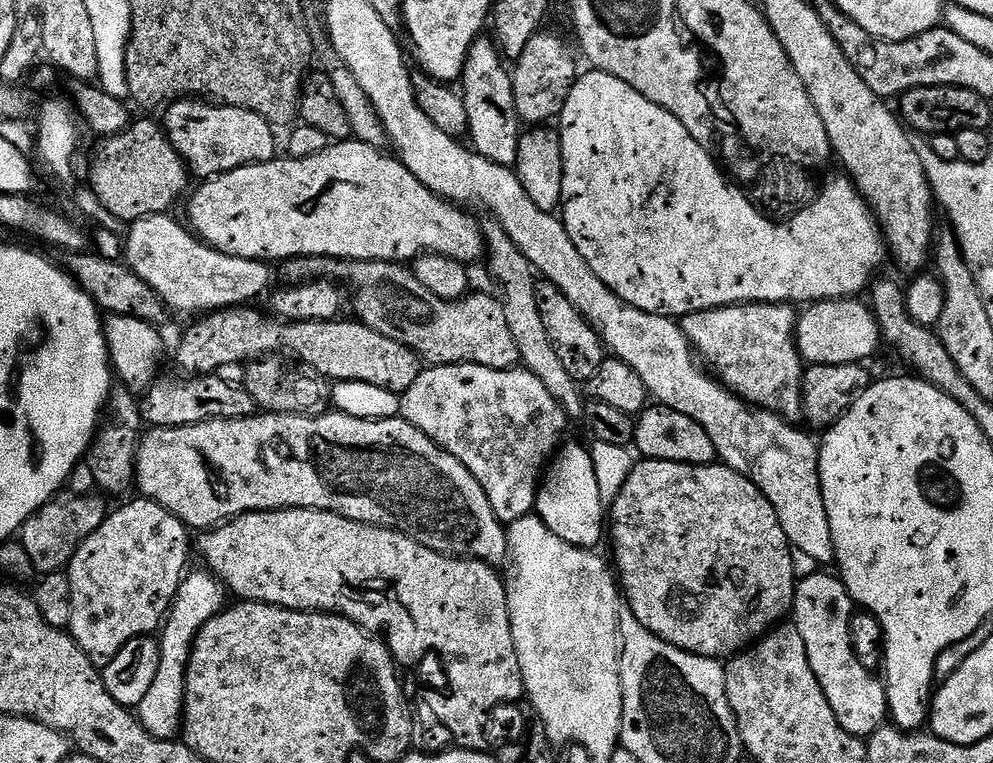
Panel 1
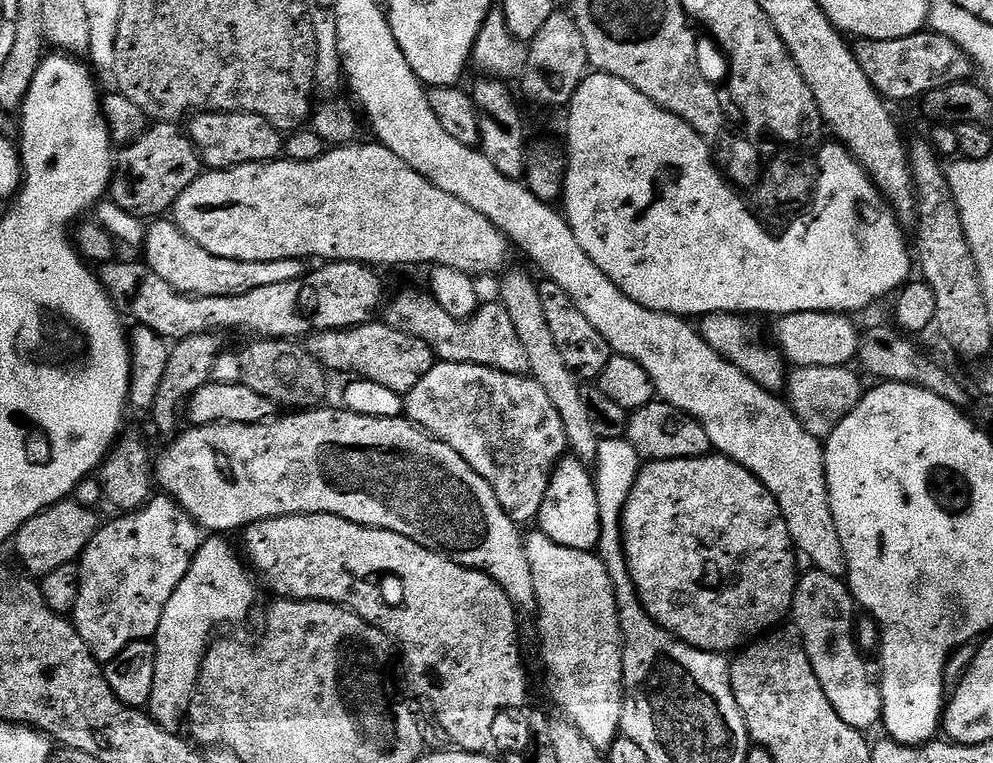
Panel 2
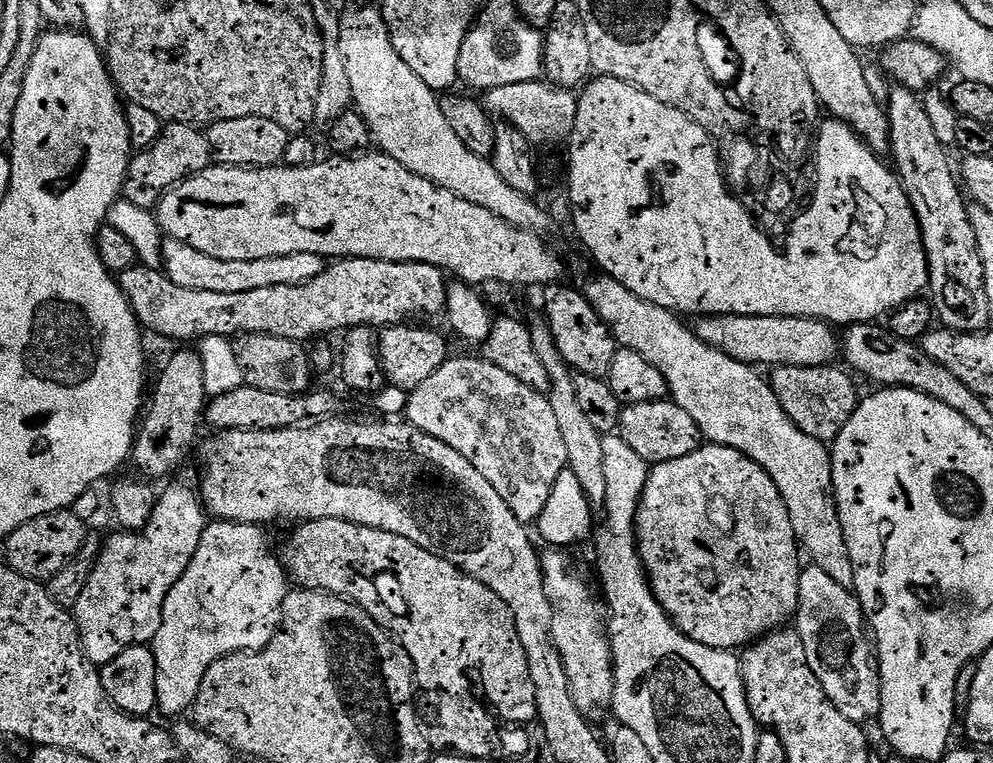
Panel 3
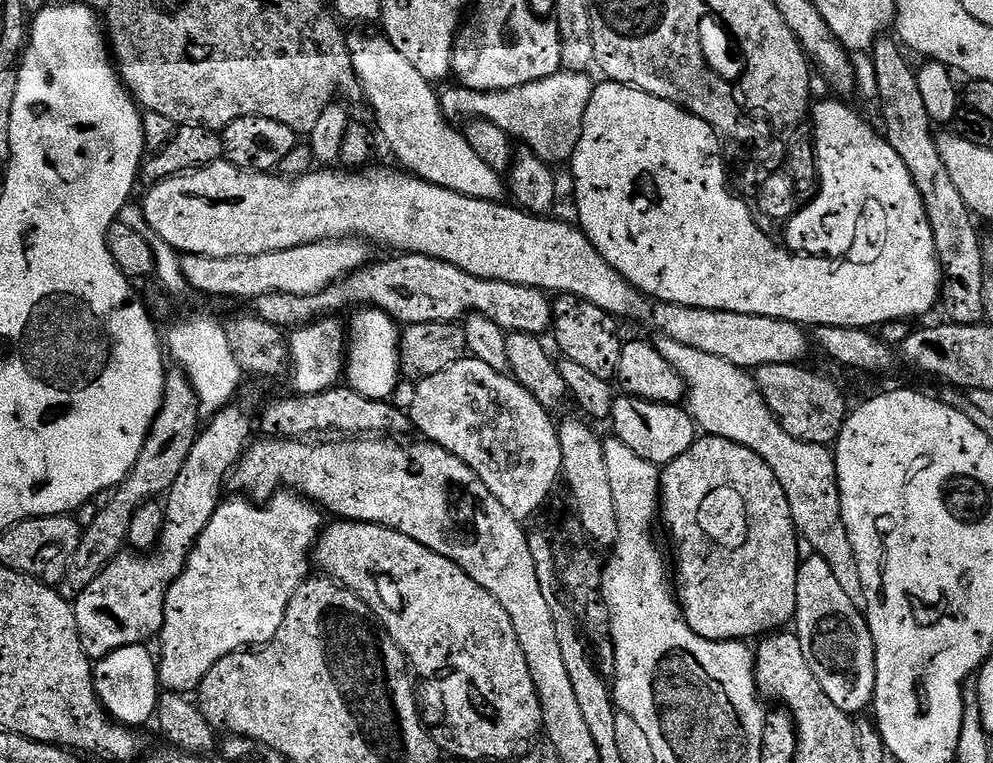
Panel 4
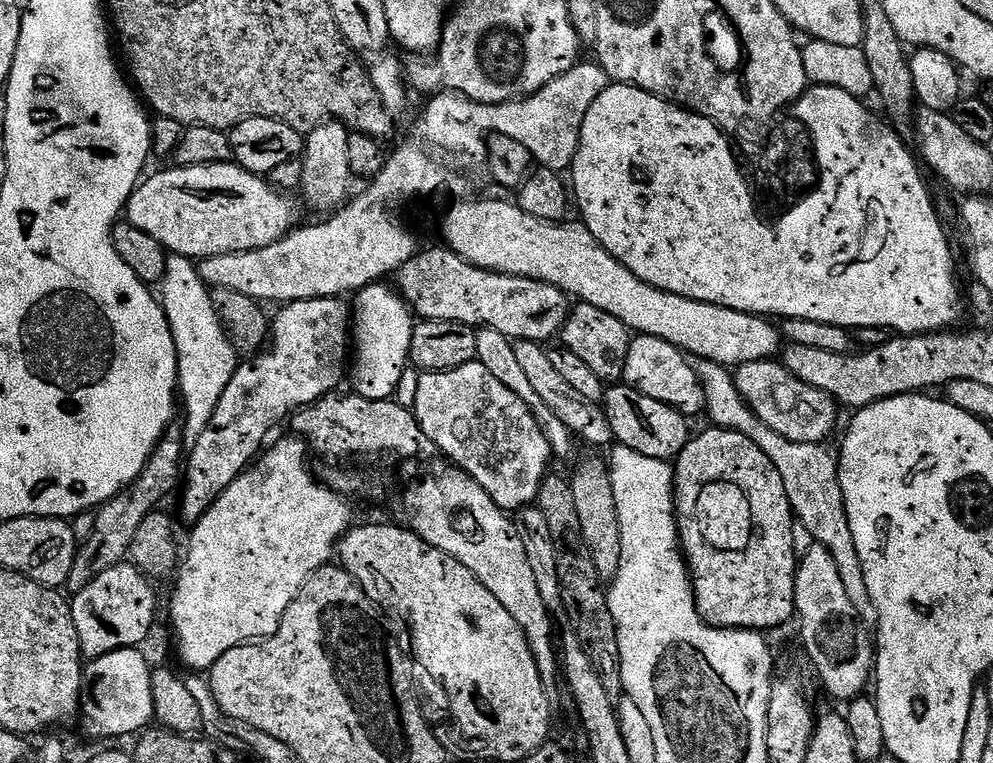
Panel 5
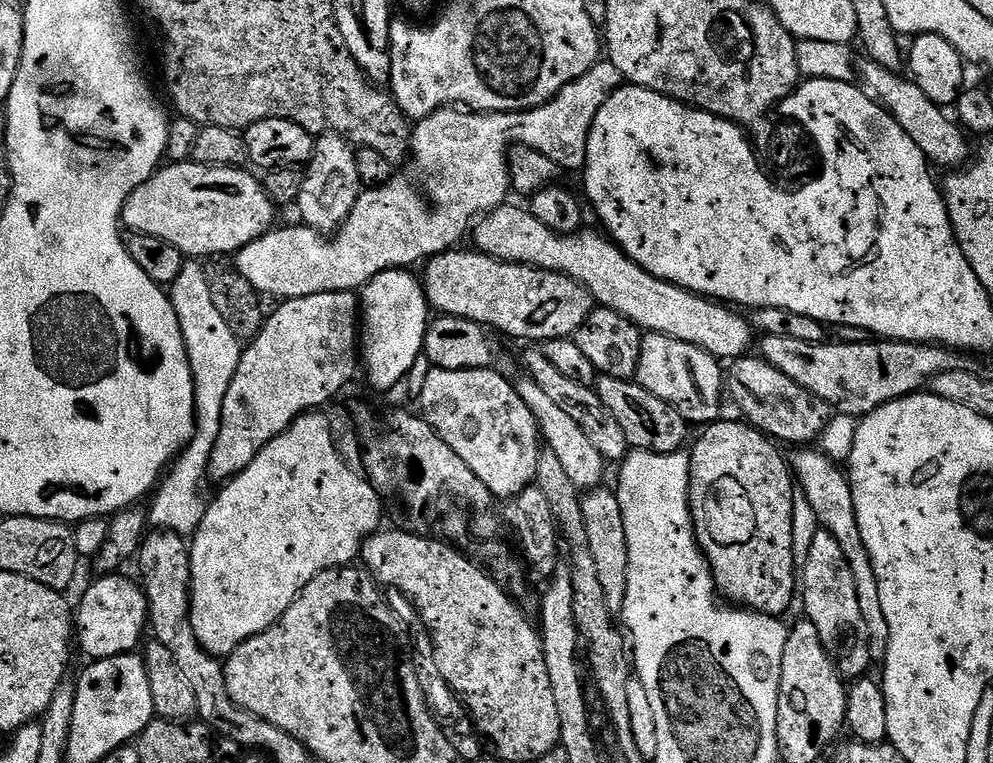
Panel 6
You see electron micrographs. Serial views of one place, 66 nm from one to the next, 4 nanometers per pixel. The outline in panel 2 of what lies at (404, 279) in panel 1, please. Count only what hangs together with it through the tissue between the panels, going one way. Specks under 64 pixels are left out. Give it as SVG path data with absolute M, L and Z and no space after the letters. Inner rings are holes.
M427 291L400 292L391 300L392 297L383 305L383 323L389 324L394 330L402 330L402 334L410 334L426 342L431 346L433 357L437 361L446 364L477 364L511 376L523 376L528 372L526 349L503 304L485 303L465 322L450 318L450 314L446 314L446 310L442 310L442 306L438 306L436 299Z

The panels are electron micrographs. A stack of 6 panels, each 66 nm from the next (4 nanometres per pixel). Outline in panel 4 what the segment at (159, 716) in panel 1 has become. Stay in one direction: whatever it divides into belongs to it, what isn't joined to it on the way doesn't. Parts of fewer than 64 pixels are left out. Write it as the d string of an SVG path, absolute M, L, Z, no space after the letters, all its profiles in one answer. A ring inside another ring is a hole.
M295 490L277 492L271 500L267 501L266 506L261 506L248 498L236 499L240 500L225 499L220 507L216 509L214 518L210 518L206 530L202 530L202 534L196 539L196 544L192 547L192 553L188 555L184 573L168 587L166 602L164 603L164 624L160 627L158 637L158 643L160 643L160 652L158 651L158 680L167 691L181 694L195 693L199 689L200 683L206 678L210 666L214 666L214 662L218 662L235 652L251 649L253 646L269 644L282 626L284 615L286 614L286 606L290 602L290 598L294 598L298 586L309 579L308 564L310 568L310 553L315 549L316 541L325 527L325 513L313 501L301 496Z

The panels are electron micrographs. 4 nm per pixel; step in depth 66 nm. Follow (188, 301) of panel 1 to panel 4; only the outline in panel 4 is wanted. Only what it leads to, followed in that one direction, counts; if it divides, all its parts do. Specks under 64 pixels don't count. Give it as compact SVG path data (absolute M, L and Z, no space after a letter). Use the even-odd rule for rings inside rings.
M359 238L322 240L319 244L294 246L290 250L274 250L270 254L258 254L257 256L214 258L202 254L184 254L180 257L180 266L186 282L194 292L196 290L205 292L208 296L229 296L232 300L254 302L262 294L278 294L279 292L299 296L318 294L329 288L331 284L337 284L345 276L351 276L357 268L363 268L365 264L369 263L368 248L369 245Z

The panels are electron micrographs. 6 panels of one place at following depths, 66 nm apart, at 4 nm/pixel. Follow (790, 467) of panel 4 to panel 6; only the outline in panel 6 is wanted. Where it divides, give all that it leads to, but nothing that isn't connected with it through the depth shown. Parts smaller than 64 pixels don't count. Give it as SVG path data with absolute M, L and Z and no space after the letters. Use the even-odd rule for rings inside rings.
M796 450L793 451L796 453L790 456L790 467L794 473L795 483L802 493L803 500L810 502L817 525L836 539L838 546L842 546L842 554L846 554L846 562L850 562L850 570L854 574L858 590L858 606L862 606L862 618L866 618L870 654L873 661L883 661L888 649L890 626L886 626L886 614L882 614L882 602L878 602L878 578L874 578L874 566L870 562L870 554L866 554L862 530L858 530L852 488L848 485L848 477L837 461L825 456L823 451L808 451L812 450Z

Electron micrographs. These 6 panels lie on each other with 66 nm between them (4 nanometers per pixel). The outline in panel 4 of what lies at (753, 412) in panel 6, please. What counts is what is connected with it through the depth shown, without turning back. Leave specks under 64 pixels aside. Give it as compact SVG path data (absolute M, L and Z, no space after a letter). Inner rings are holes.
M763 364L755 369L756 385L760 393L764 395L764 401L771 406L772 413L780 419L780 425L784 427L786 434L802 442L825 446L835 445L836 439L840 437L840 432L844 429L845 422L848 421L850 403L848 404L843 390L834 381L827 380L826 377L819 376L818 373L804 367L800 364Z

